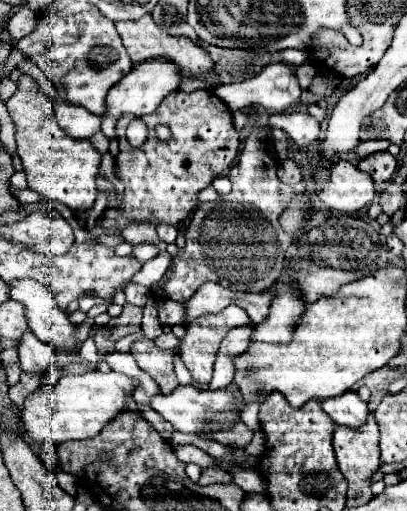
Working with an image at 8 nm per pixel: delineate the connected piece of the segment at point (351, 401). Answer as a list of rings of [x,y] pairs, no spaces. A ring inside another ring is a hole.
[[[354,391],[323,400],[321,407],[332,421],[336,421],[336,425],[344,425],[350,429],[358,429],[360,425],[364,425],[368,419],[368,413],[370,413],[368,405],[364,401],[360,401],[358,393],[354,393]]]

